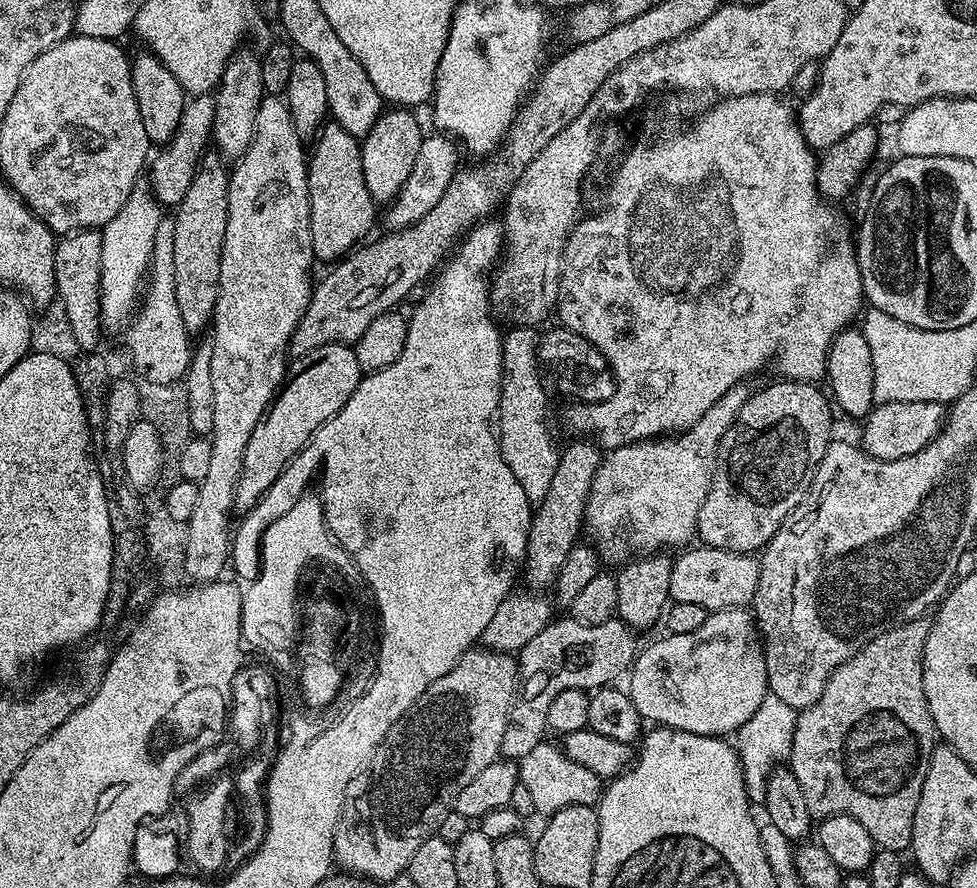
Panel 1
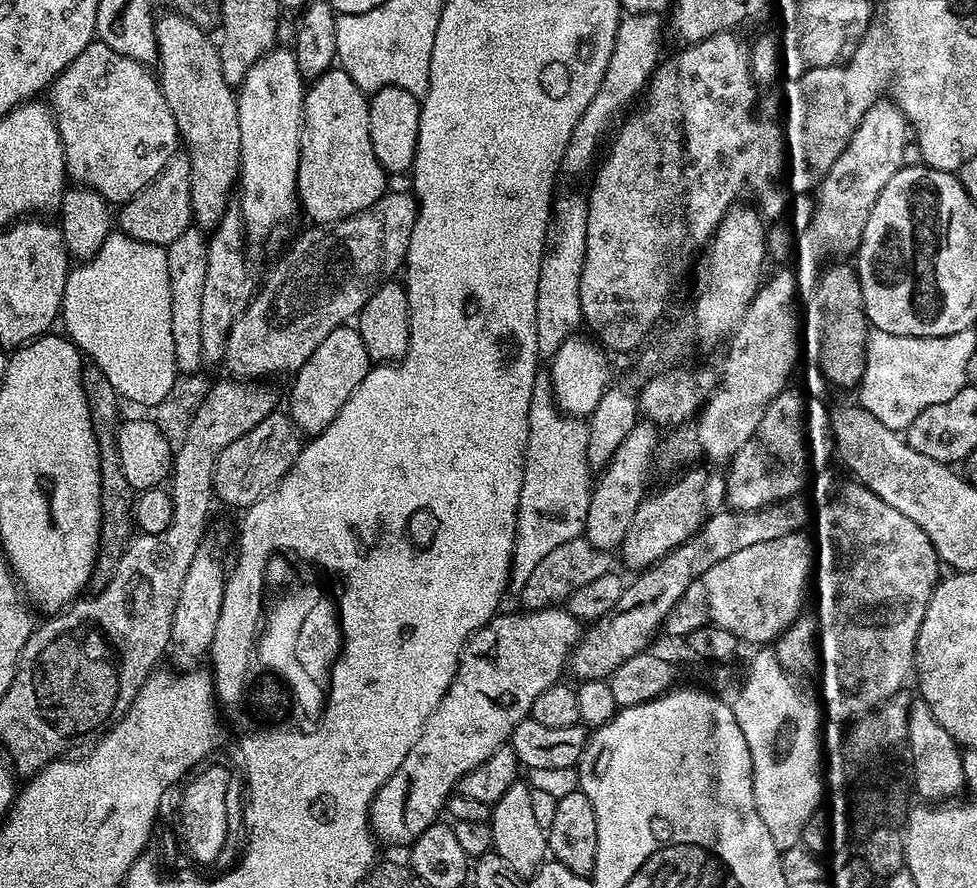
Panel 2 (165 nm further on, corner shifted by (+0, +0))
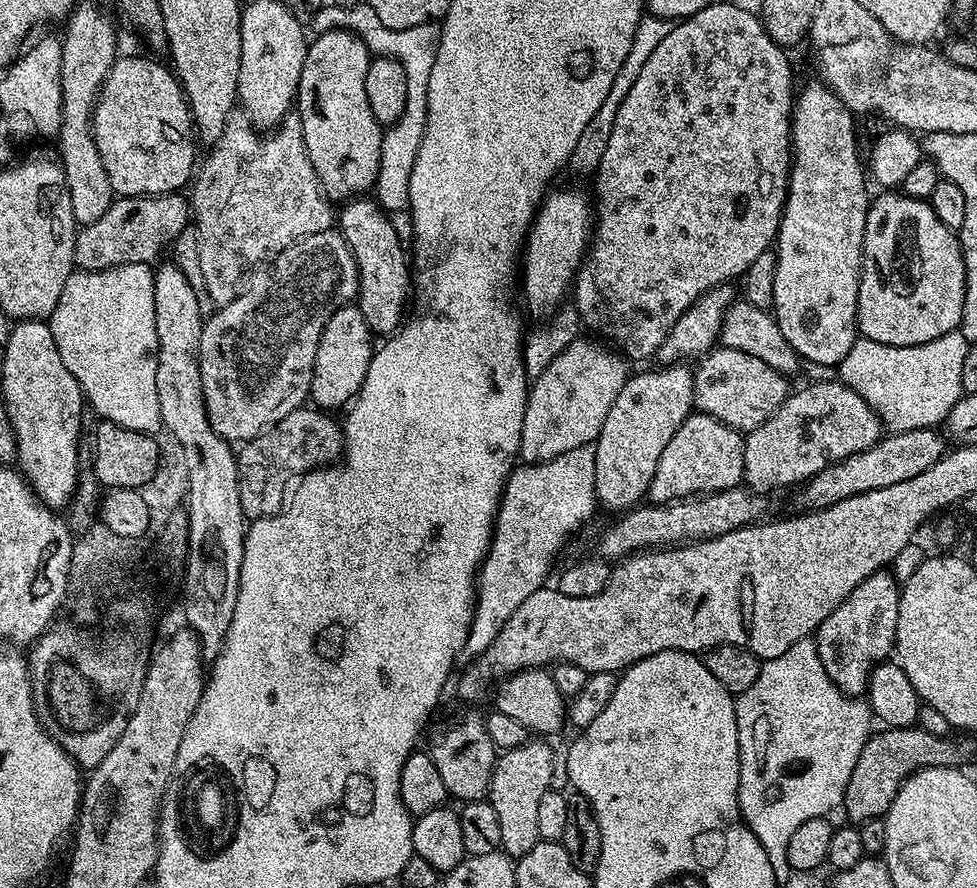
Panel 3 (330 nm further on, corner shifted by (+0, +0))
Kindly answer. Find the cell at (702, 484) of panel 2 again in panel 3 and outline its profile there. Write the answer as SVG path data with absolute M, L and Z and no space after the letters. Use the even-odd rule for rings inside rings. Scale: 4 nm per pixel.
M693 411L678 426L674 438L658 458L658 470L648 487L647 499L654 504L681 500L683 496L699 496L705 492L721 492L741 487L744 479L744 436L736 429L718 422L718 418Z

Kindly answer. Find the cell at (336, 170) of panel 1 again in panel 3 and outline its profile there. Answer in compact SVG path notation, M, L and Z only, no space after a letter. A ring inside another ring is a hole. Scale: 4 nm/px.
M332 28L329 32L319 33L308 45L308 53L306 54L306 62L302 62L302 78L298 82L298 90L296 91L295 111L302 122L302 134L306 138L306 154L310 154L310 162L314 165L314 172L318 174L321 186L324 187L324 194L329 201L347 202L353 198L360 198L365 195L367 190L375 189L376 179L378 178L378 162L380 161L380 151L382 150L382 138L384 132L382 125L374 118L374 110L370 110L370 101L366 98L366 70L370 53L367 44L360 39L357 33L342 28Z

